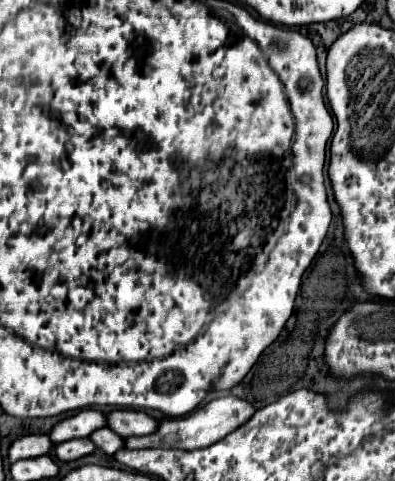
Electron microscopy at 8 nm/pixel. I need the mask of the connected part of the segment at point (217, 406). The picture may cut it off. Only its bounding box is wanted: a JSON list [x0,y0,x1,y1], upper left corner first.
[127,396,255,452]

